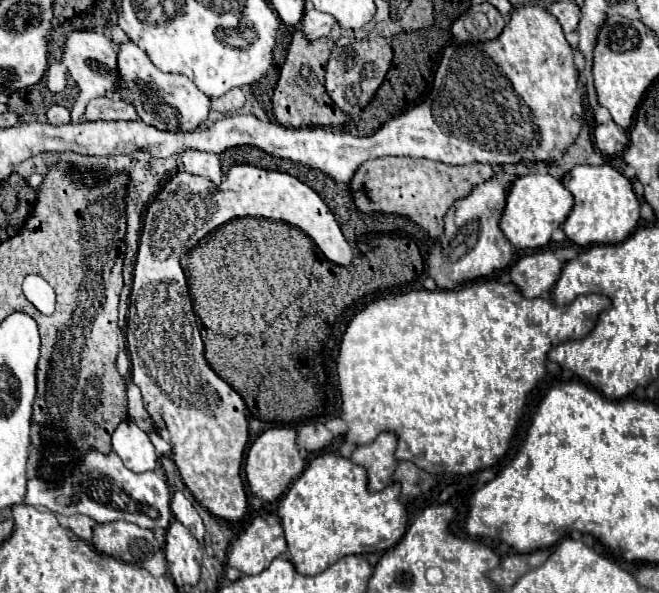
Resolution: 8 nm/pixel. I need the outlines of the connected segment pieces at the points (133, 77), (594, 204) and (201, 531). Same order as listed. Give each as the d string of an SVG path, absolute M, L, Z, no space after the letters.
M133 41L117 43L117 73L119 81L115 85L115 95L135 105L135 111L141 121L165 131L191 131L193 127L205 123L207 113L211 109L209 97L201 93L189 77L159 71L151 63L147 53Z
M607 163L599 167L577 165L561 179L561 183L575 197L573 209L565 219L565 223L561 225L567 239L573 241L575 245L587 247L587 245L599 245L599 243L603 245L621 243L635 229L639 221L639 209L641 209L637 195L629 179L621 175L617 169L613 169L611 165Z
M175 491L173 499L171 499L171 511L175 515L177 521L181 521L201 543L203 535L205 535L205 527L203 521L199 517L199 513L195 511L195 507L191 505L191 501L183 495L183 491Z

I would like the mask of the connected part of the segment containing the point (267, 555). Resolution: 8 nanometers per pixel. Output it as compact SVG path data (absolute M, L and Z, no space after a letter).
M268 515L267 519L263 516L257 516L239 533L239 537L235 537L235 539L231 541L229 551L227 551L227 565L239 569L239 571L245 573L245 575L257 575L257 573L261 573L265 567L269 567L269 563L271 563L275 557L279 557L281 553L285 553L285 537L281 535L281 523L279 519L274 515L272 515L272 517Z

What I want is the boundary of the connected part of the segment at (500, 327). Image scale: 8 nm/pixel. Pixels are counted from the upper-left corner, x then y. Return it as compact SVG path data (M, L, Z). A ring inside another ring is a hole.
M495 279L477 281L473 285L453 289L453 291L425 291L423 289L423 291L409 291L409 293L399 293L399 295L377 299L351 317L351 321L341 337L339 353L335 357L337 387L341 393L341 419L347 423L347 431L343 433L341 439L349 441L353 445L365 445L365 443L371 443L383 431L395 433L395 435L399 435L395 459L397 461L411 461L419 469L423 469L431 475L439 475L439 473L469 475L469 473L481 471L485 467L491 467L509 449L509 441L513 437L517 419L523 413L527 393L545 377L547 351L557 347L559 343L569 341L569 339L583 339L593 329L597 315L605 307L609 307L609 299L605 299L601 295L579 295L573 303L563 305L563 307L557 307L549 299L543 299L543 297L525 299L511 283L501 283Z

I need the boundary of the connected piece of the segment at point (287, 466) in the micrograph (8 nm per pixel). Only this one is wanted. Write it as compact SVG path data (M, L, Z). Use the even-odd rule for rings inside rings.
M281 425L281 427L269 427L265 429L249 447L247 457L245 457L245 477L247 477L247 485L249 491L253 495L257 495L259 499L271 503L275 499L279 499L287 485L301 475L301 471L305 469L305 461L299 455L297 443L295 443L295 429L291 425Z

